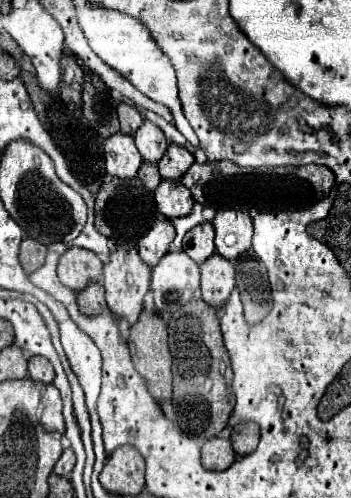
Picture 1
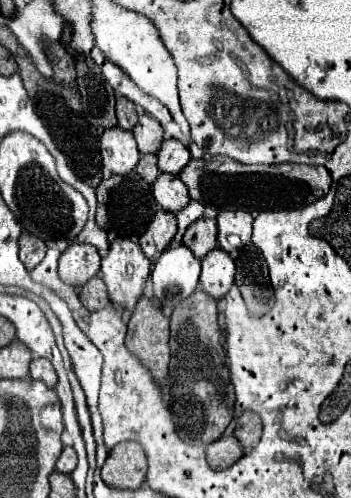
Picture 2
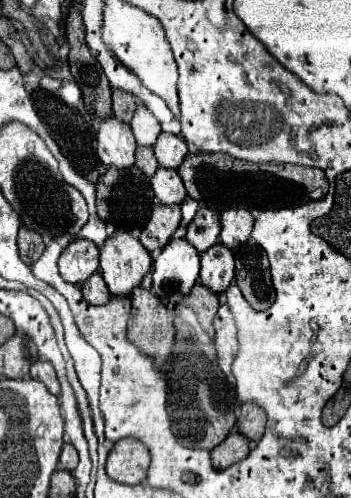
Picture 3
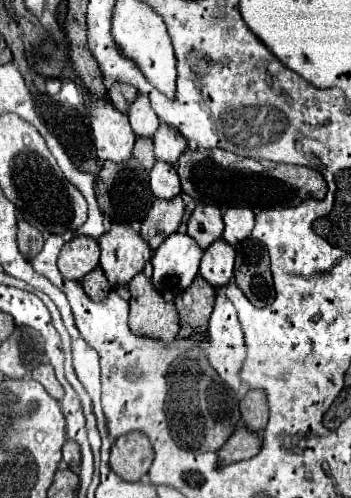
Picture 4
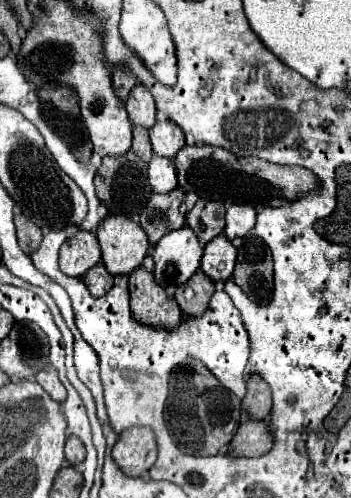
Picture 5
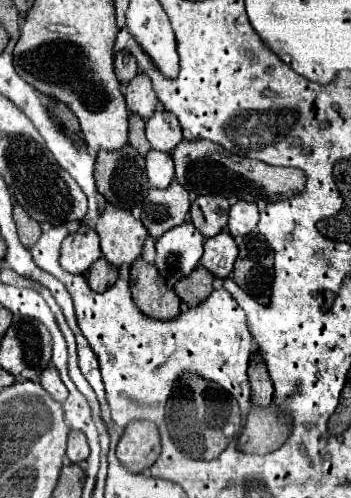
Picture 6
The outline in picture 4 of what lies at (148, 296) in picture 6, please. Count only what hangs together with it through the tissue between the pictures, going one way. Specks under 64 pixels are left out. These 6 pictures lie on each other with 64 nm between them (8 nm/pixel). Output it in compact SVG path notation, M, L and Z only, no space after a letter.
M138 274L130 288L130 328L136 336L154 338L162 344L172 344L180 332L178 312L174 304L164 302L152 282Z

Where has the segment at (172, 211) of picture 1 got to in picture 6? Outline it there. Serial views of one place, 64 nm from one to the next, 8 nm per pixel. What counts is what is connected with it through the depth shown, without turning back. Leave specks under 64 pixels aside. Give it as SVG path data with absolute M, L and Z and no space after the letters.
M150 150L146 156L146 170L154 188L168 188L168 184L174 180L174 164L170 154Z

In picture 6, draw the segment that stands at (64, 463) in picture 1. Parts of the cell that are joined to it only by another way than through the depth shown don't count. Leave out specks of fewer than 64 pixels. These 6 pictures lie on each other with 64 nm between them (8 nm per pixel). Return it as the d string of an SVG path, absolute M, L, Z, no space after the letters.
M70 432L68 436L68 448L66 448L66 456L70 462L84 462L90 454L90 448L88 448L88 442L86 442L86 436L82 436L80 432Z

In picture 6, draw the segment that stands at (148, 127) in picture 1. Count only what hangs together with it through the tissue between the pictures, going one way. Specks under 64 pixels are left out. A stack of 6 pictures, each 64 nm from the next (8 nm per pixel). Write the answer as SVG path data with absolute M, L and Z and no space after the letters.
M138 72L138 76L124 88L126 96L126 108L130 114L140 116L142 120L148 120L152 112L156 112L156 94L152 90L152 82L146 74Z

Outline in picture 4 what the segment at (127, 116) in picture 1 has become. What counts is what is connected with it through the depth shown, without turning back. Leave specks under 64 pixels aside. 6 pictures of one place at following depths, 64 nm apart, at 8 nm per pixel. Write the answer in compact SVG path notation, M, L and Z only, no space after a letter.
M114 84L114 86L108 90L108 96L110 96L110 100L112 100L112 104L114 104L114 108L116 108L118 112L128 114L128 108L130 108L132 100L136 100L138 92L136 92L136 88L132 88L132 86L128 86L128 84Z

